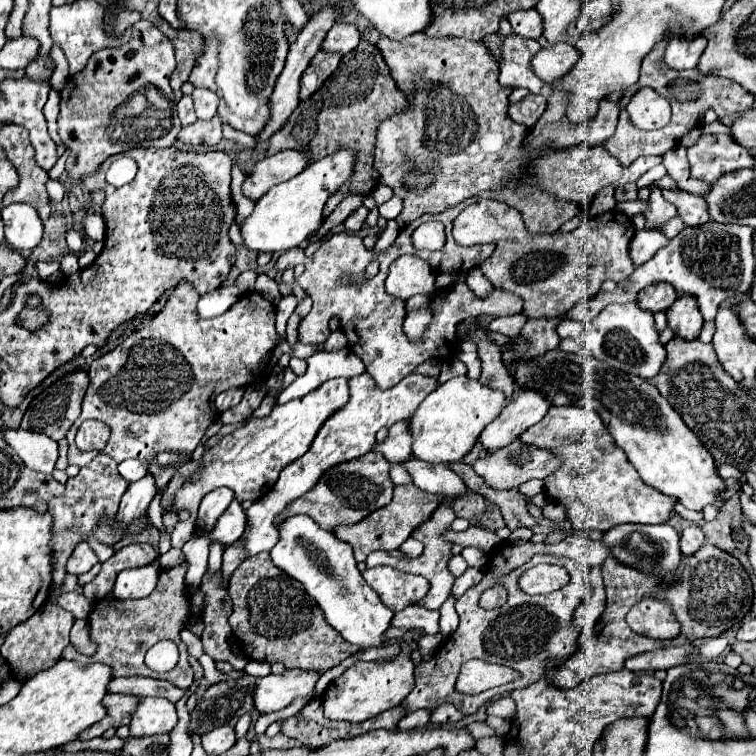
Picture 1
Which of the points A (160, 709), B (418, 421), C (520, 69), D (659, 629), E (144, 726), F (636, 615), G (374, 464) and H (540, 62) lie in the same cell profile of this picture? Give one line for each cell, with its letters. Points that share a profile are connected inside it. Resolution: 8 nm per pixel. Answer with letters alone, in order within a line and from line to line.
A E
B
C
D F
G
H

